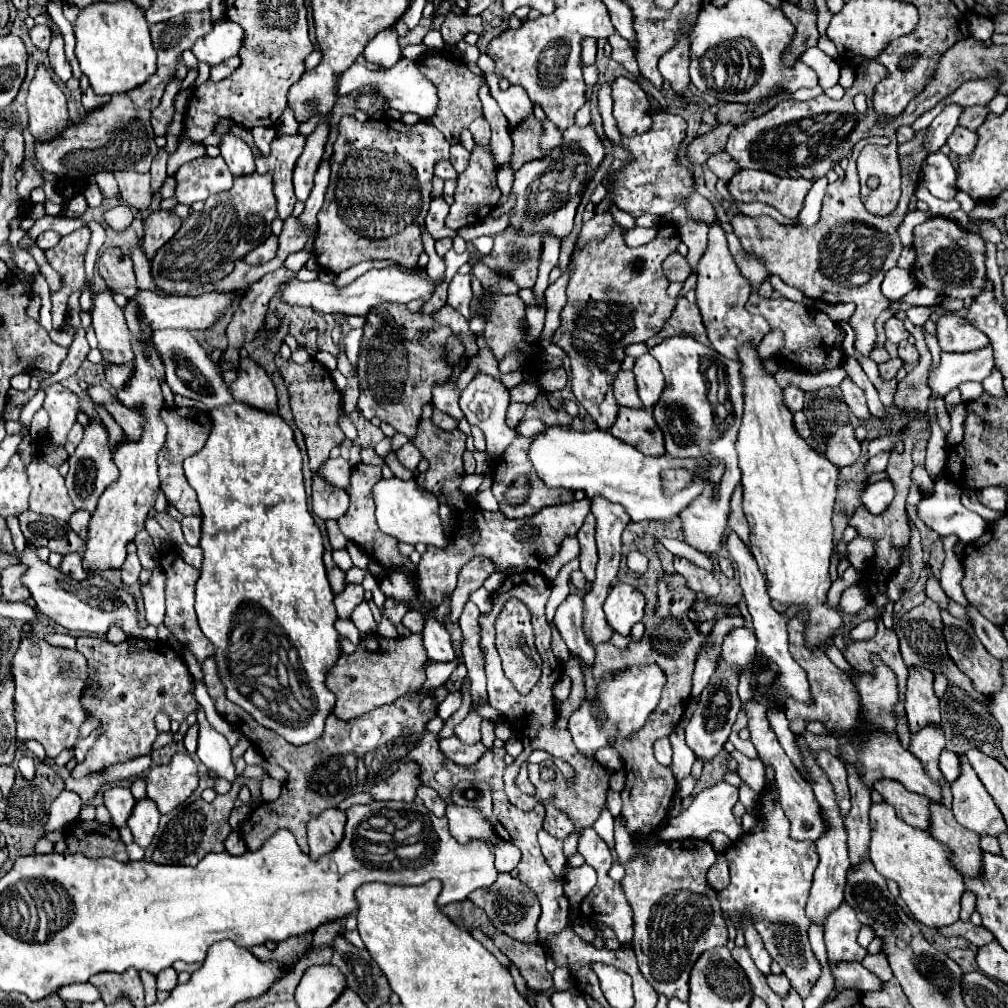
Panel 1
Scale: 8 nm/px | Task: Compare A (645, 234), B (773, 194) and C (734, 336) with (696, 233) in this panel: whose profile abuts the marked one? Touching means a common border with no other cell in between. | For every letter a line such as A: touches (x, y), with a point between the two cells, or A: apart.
A: apart
B: apart
C: touches (703, 252)

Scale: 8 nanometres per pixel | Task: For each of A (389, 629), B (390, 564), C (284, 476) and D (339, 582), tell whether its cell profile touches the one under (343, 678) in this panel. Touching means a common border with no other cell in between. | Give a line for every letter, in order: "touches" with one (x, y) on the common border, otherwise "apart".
A: touches (386, 637)
B: apart
C: touches (331, 688)
D: apart

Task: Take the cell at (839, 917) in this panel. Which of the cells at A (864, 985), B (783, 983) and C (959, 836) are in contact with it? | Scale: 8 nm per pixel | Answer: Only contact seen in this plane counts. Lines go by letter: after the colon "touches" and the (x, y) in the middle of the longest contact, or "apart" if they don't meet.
A: touches (845, 962)
B: apart
C: apart

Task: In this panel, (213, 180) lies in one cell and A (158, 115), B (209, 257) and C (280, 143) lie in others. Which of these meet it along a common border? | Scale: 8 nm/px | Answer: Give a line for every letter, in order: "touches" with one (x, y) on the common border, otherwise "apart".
A: apart
B: touches (222, 191)
C: apart

